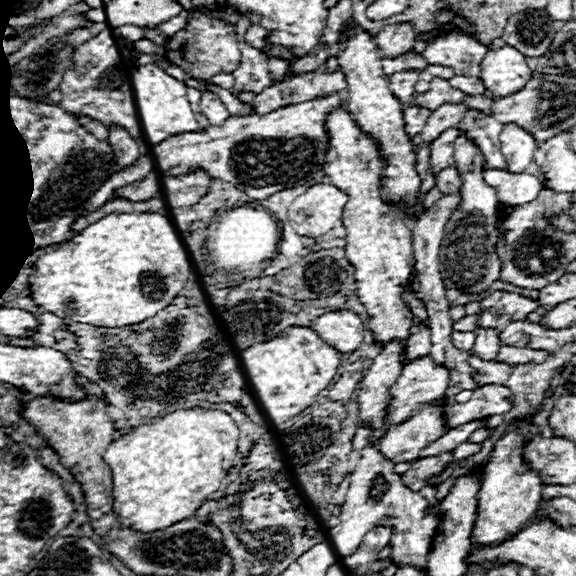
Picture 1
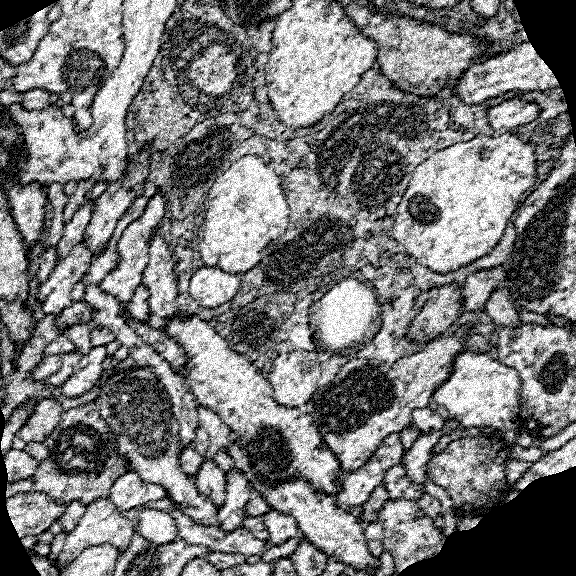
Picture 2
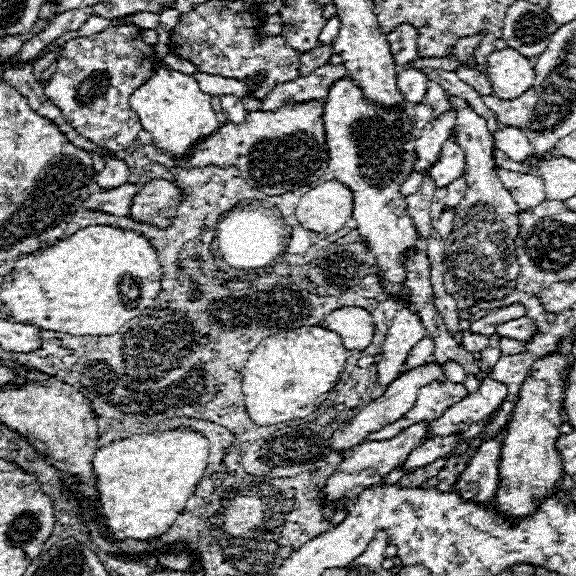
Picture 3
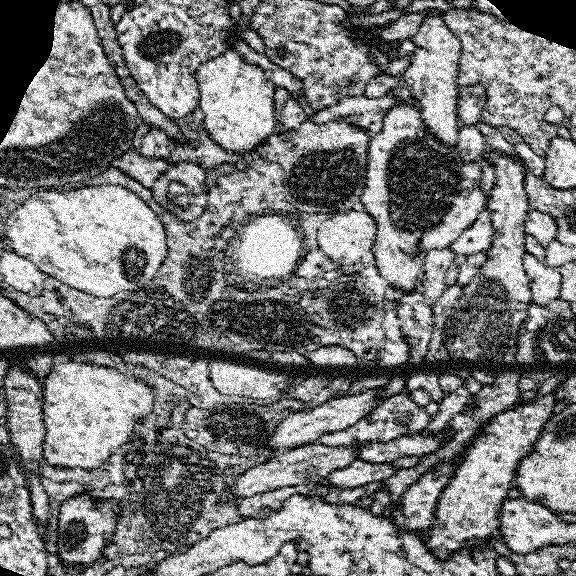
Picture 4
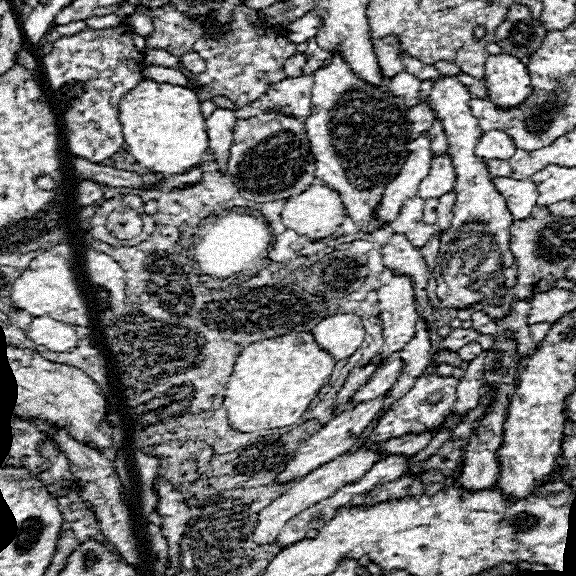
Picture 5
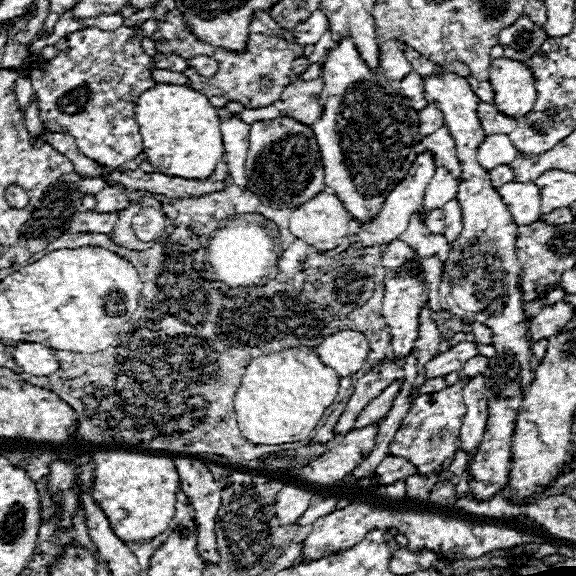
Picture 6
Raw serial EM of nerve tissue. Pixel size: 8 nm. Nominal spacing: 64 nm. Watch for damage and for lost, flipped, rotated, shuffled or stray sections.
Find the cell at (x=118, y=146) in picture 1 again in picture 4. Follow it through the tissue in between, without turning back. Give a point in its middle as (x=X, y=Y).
(x=156, y=145)

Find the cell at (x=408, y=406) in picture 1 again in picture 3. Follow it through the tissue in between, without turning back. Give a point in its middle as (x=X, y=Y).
(x=400, y=397)

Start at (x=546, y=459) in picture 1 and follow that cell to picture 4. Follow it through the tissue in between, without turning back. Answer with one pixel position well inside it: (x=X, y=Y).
(x=526, y=527)

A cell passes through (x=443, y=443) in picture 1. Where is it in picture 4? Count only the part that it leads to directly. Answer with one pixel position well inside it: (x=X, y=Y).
(x=358, y=474)

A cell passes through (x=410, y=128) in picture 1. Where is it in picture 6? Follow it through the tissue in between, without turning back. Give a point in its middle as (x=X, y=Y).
(x=431, y=119)

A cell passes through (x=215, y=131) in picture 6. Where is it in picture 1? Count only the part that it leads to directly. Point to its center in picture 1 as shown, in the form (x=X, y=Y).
(x=153, y=106)

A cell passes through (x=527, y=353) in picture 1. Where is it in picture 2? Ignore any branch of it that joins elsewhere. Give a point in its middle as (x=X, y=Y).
(x=62, y=343)

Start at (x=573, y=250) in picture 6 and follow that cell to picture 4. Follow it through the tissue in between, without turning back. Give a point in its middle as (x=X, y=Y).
(x=552, y=345)

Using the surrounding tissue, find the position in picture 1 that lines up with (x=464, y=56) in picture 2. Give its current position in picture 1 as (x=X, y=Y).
(x=32, y=400)

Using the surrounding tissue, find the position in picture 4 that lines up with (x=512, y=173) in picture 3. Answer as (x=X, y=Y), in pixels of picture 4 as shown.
(x=537, y=258)

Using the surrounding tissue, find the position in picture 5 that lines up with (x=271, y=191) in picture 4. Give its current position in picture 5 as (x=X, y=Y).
(x=219, y=192)

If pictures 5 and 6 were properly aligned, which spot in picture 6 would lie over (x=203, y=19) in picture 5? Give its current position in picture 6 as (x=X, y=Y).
(x=214, y=22)

